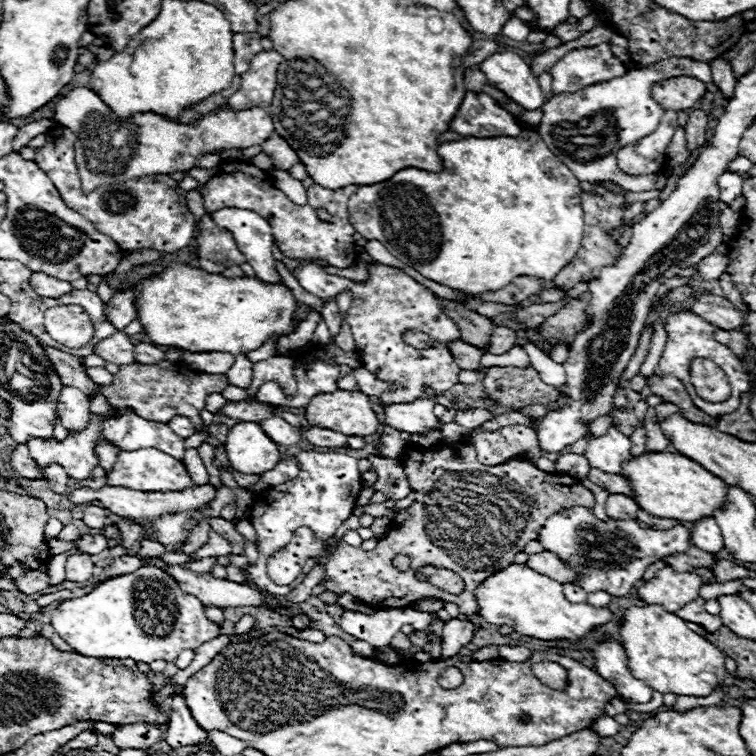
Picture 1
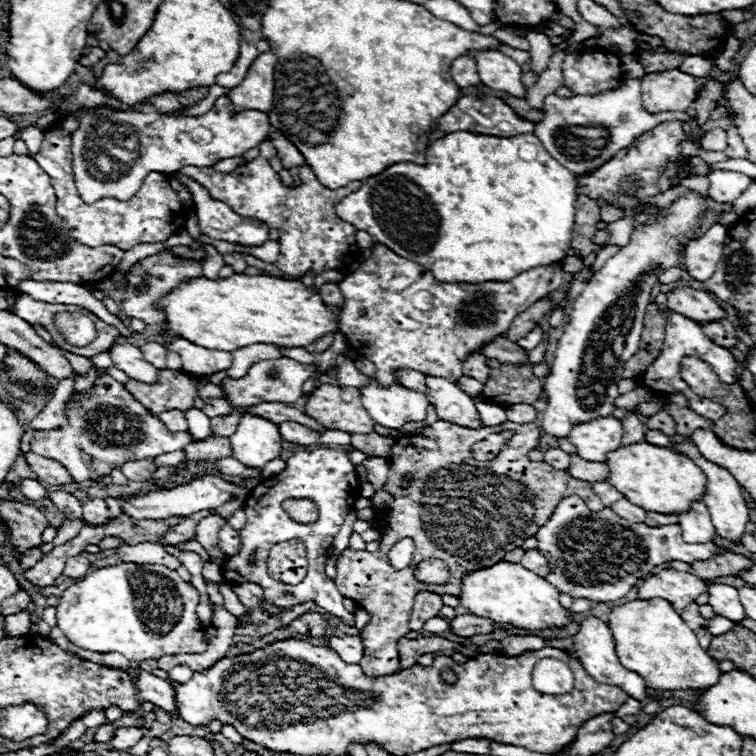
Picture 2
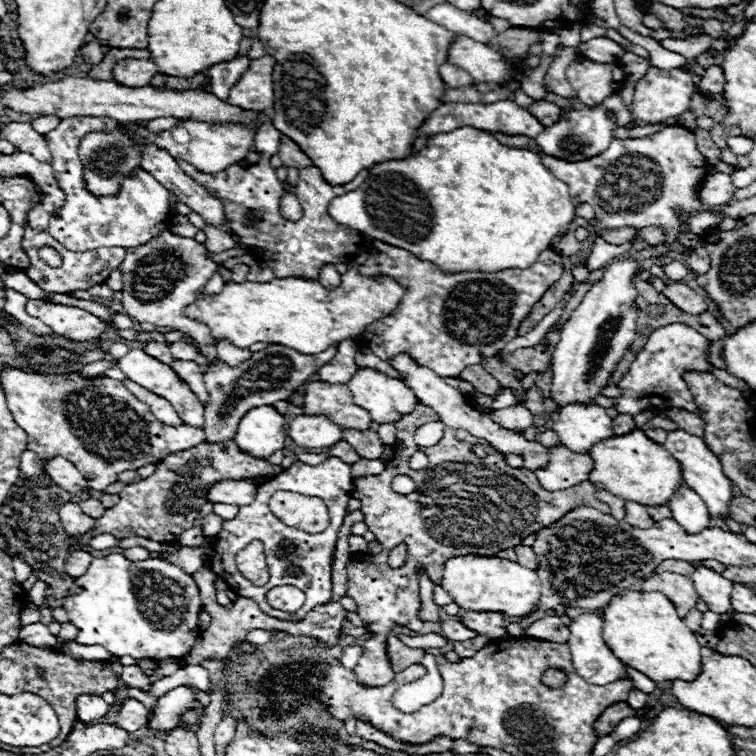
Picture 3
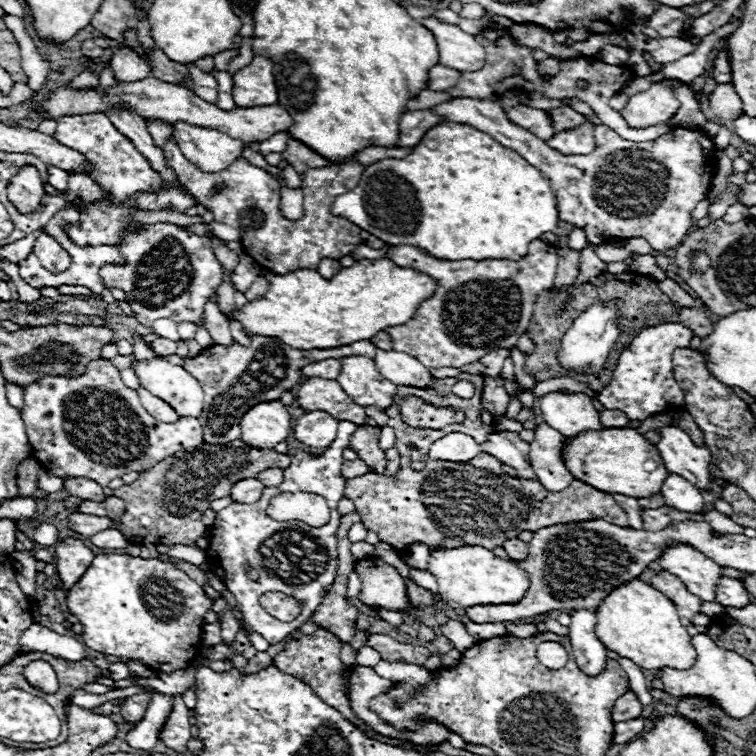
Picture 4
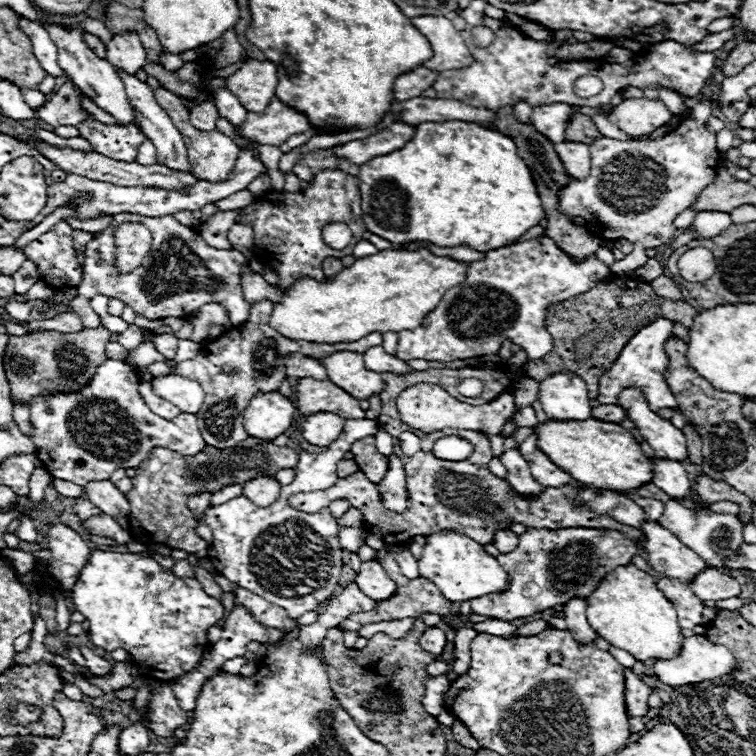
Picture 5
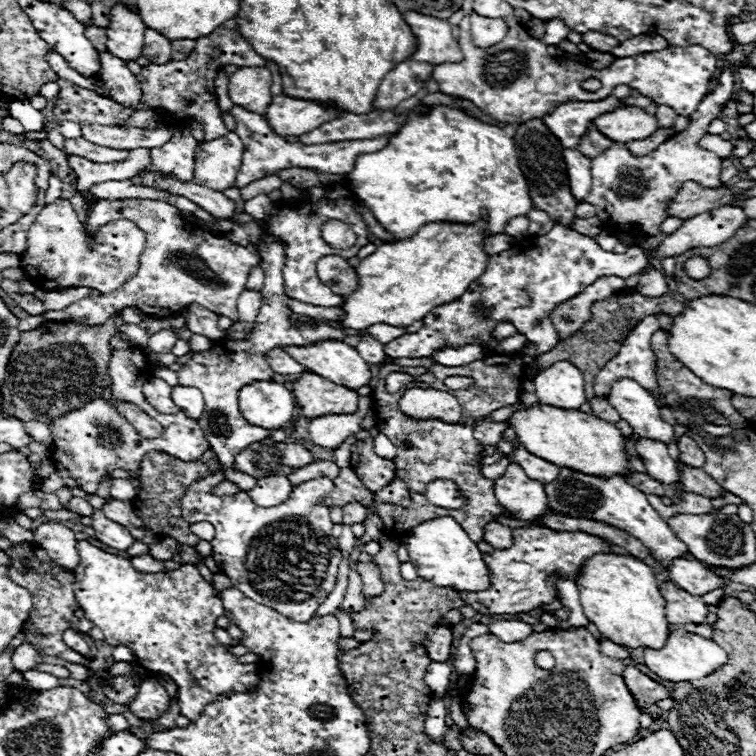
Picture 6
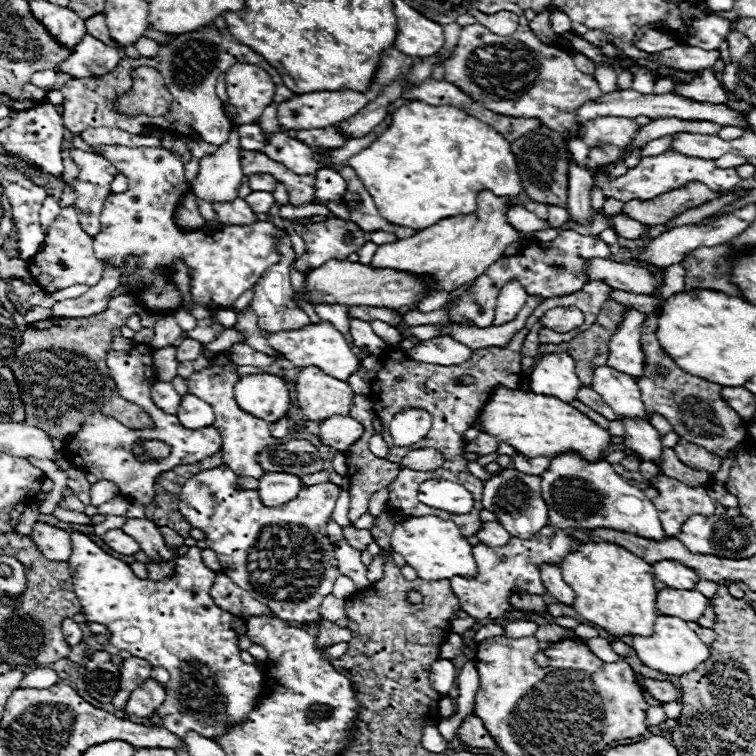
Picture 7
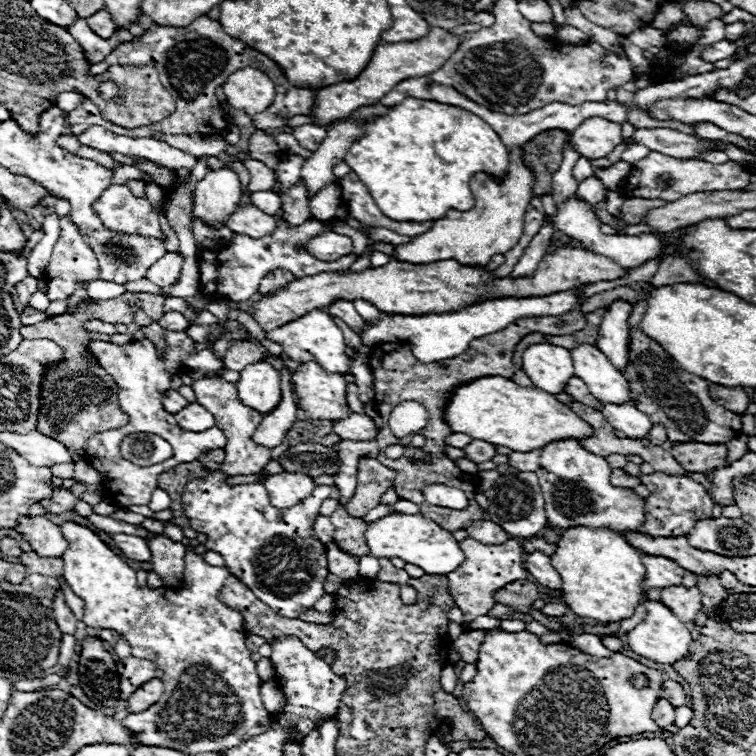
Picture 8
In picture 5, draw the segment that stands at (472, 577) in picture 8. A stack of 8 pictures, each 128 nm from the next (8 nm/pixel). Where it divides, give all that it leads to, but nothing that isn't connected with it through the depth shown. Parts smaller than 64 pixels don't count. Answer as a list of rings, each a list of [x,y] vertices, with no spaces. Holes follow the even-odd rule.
[[[528,528],[520,534],[518,548],[508,554],[498,554],[496,560],[508,574],[508,586],[500,594],[474,598],[472,612],[488,618],[514,620],[526,618],[546,608],[566,604],[570,598],[586,598],[606,572],[624,566],[638,552],[638,544],[618,534],[616,530],[536,530]]]

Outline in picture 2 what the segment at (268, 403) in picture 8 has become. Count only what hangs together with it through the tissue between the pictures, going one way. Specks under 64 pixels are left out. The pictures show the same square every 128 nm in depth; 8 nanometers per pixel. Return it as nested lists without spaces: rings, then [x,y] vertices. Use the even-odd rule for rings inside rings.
[[[246,414],[230,438],[234,458],[250,468],[264,468],[266,462],[280,456],[282,436],[272,420]]]

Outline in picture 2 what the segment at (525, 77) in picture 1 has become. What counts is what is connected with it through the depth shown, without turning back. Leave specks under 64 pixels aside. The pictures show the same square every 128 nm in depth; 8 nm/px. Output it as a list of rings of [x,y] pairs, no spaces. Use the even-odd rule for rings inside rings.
[[[468,50],[464,56],[474,58],[476,70],[484,86],[510,92],[516,98],[526,96],[526,88],[520,84],[522,70],[510,56],[498,50]]]

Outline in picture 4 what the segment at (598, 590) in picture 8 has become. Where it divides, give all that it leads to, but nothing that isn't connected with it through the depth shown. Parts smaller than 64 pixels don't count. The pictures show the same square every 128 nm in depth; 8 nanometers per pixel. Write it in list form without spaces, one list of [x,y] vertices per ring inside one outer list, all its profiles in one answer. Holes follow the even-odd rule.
[[[640,578],[612,590],[612,594],[604,598],[604,604],[600,604],[594,614],[596,634],[604,642],[604,646],[614,650],[618,656],[632,660],[640,668],[660,670],[664,666],[670,666],[676,670],[686,670],[696,660],[690,634],[680,624],[676,606],[662,592],[642,582]]]

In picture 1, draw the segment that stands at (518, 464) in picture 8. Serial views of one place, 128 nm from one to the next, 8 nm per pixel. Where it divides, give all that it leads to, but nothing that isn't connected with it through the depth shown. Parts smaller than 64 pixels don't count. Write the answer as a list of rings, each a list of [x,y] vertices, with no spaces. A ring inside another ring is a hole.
[[[590,468],[590,472],[588,472],[588,480],[594,482],[596,486],[608,490],[610,494],[626,494],[626,496],[634,498],[632,492],[630,492],[630,486],[628,486],[628,482],[626,482],[624,476],[618,476],[618,474],[604,474],[602,470]]]

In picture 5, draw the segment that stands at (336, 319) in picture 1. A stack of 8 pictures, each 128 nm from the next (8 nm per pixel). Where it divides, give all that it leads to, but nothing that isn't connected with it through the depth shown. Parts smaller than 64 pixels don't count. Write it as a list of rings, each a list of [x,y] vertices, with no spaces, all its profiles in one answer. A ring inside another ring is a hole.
[[[324,258],[324,262],[322,262],[322,270],[324,270],[324,274],[328,278],[334,278],[342,268],[344,266],[342,266],[342,262],[338,258]]]

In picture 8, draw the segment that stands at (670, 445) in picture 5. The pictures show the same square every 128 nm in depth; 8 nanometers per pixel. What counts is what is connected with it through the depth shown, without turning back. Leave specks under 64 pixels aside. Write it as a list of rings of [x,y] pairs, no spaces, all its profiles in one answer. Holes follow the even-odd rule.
[[[580,344],[578,348],[572,348],[570,354],[574,362],[574,376],[586,382],[594,398],[614,404],[630,402],[628,380],[596,346]]]

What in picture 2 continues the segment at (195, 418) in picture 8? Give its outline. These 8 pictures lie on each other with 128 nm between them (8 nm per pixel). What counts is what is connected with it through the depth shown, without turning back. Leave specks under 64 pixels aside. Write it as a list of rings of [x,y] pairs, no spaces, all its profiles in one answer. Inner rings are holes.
[[[132,344],[112,346],[110,354],[112,354],[114,366],[124,370],[130,378],[136,378],[138,382],[158,382],[160,370],[144,360],[140,348],[136,348]],[[190,408],[184,412],[184,416],[188,418],[188,430],[190,434],[194,436],[194,440],[202,440],[202,438],[208,438],[212,436],[212,430],[210,430],[210,418],[200,410],[200,408]]]

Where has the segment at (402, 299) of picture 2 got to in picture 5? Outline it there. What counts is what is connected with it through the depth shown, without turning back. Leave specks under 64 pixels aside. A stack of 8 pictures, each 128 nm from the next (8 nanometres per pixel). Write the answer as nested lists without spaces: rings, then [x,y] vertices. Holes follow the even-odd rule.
[[[542,236],[530,240],[517,242],[512,246],[504,246],[502,250],[492,250],[484,260],[472,262],[468,268],[468,278],[460,286],[448,290],[444,294],[442,302],[432,310],[424,324],[420,324],[414,330],[402,330],[398,332],[398,350],[396,356],[402,360],[438,360],[438,362],[450,362],[450,360],[462,360],[470,356],[496,356],[500,350],[502,340],[510,338],[512,344],[518,344],[526,354],[528,360],[544,358],[544,354],[550,354],[554,342],[552,336],[546,330],[546,312],[550,306],[560,304],[562,300],[568,300],[576,294],[592,290],[592,286],[598,286],[608,278],[610,268],[600,262],[596,256],[588,256],[584,260],[574,260],[560,246],[549,238]]]

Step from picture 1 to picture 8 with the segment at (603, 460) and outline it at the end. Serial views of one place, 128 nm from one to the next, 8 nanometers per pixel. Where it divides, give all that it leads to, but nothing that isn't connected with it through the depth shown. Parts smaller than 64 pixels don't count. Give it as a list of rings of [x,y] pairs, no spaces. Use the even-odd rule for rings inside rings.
[[[546,342],[532,344],[522,354],[522,370],[536,388],[550,394],[564,392],[568,378],[574,376],[572,358],[566,348]]]

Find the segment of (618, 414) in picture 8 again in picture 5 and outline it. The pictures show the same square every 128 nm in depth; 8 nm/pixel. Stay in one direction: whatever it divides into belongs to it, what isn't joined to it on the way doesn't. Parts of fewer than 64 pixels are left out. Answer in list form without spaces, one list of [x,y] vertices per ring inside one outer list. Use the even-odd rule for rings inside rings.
[[[654,458],[652,462],[652,482],[660,486],[670,498],[686,498],[690,492],[690,480],[680,462],[668,458]]]

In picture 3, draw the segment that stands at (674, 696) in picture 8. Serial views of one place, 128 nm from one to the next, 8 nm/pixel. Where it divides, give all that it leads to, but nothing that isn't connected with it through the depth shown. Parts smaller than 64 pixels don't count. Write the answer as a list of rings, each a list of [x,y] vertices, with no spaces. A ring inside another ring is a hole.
[[[618,702],[618,704],[608,706],[608,708],[600,714],[600,718],[598,718],[598,722],[596,722],[596,732],[598,732],[598,736],[610,734],[612,728],[614,728],[620,720],[630,718],[630,716],[636,716],[636,710],[630,708],[628,702]]]

